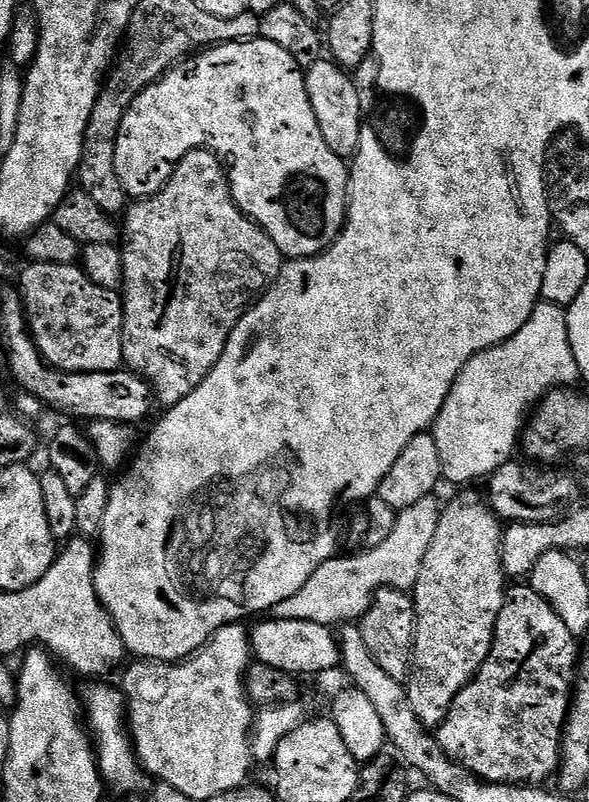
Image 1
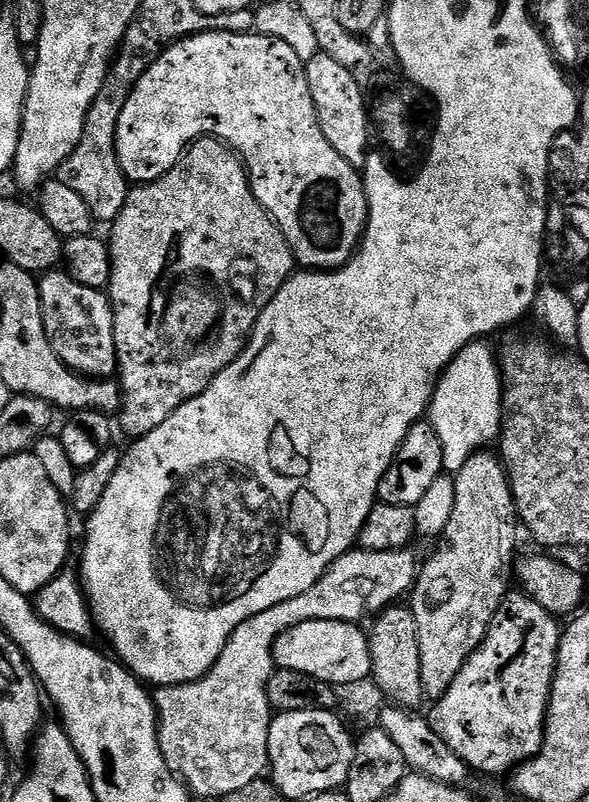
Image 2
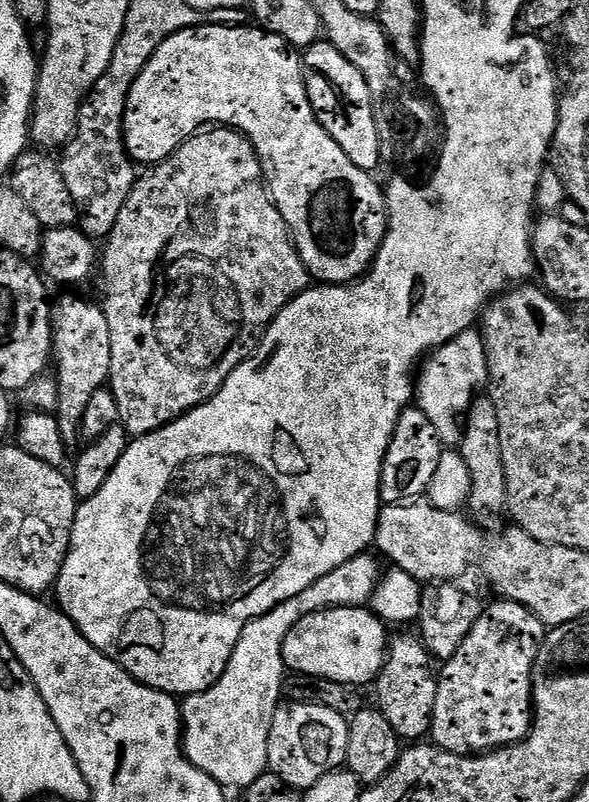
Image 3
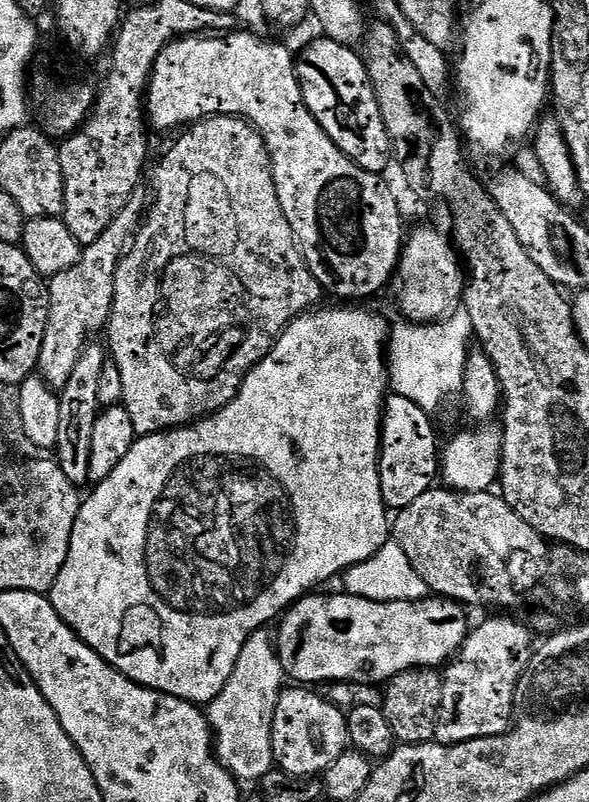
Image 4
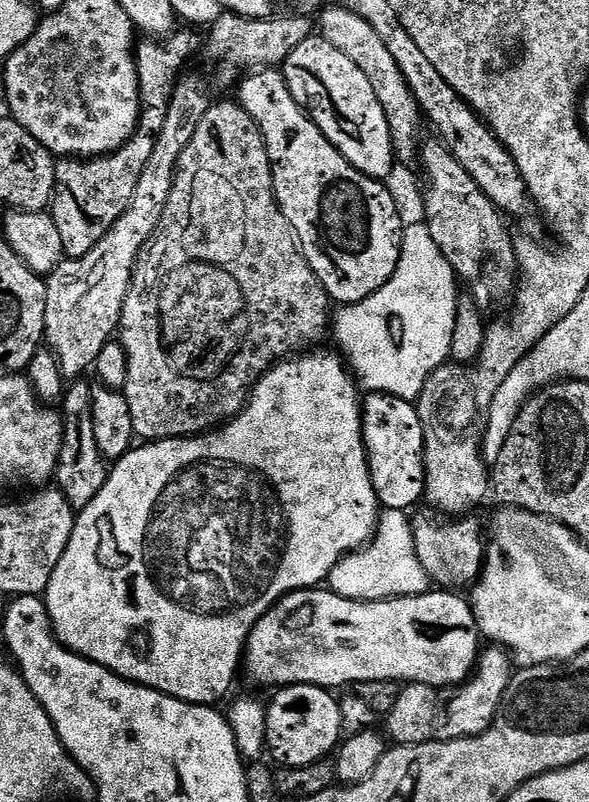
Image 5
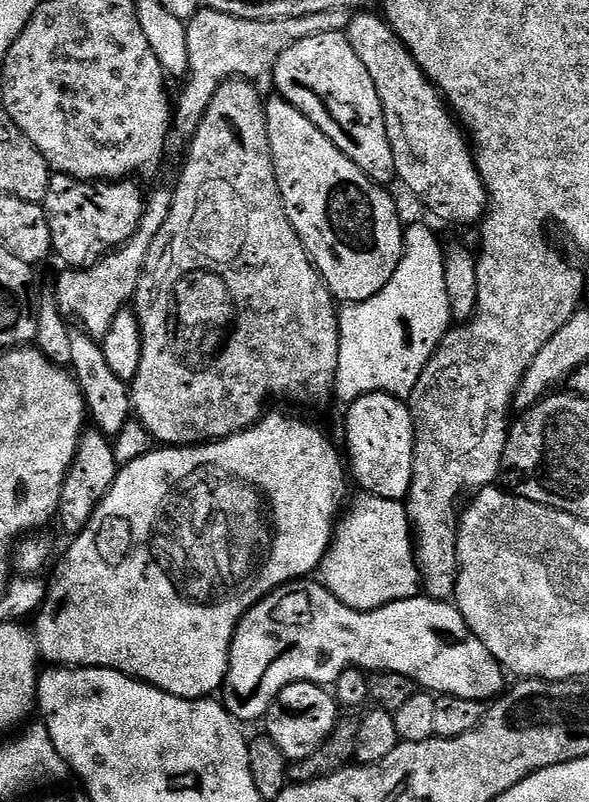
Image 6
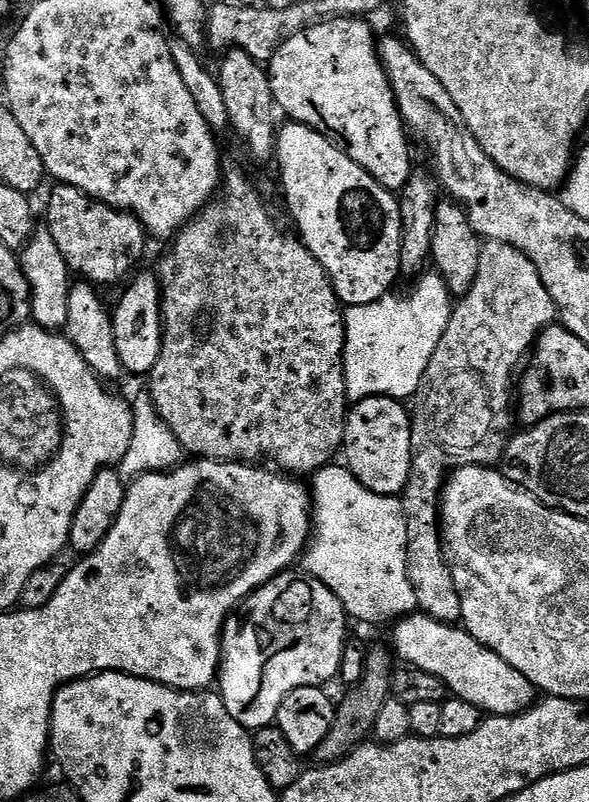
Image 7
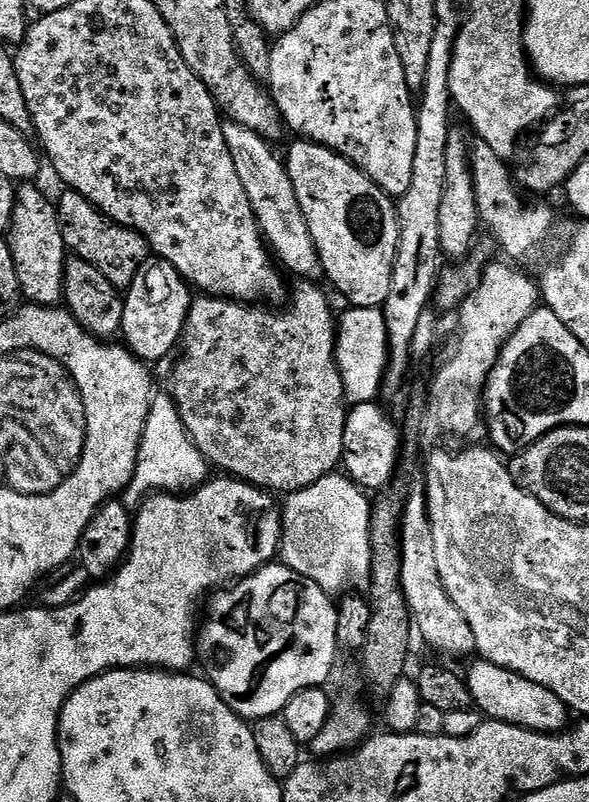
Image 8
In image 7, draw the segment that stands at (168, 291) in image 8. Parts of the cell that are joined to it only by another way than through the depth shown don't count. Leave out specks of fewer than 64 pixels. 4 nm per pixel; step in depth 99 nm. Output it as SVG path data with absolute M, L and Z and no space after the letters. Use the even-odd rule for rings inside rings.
M137 271L131 277L128 289L120 296L116 308L112 312L114 326L114 346L118 346L118 358L122 362L125 373L133 372L136 376L147 377L158 362L158 354L162 354L164 345L164 316L160 312L162 281L155 271Z

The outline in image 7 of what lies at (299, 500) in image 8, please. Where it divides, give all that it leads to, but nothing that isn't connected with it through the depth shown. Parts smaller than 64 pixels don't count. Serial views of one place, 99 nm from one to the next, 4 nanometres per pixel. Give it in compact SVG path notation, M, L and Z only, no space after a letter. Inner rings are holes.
M339 463L320 468L311 477L312 534L302 553L303 571L325 584L353 621L399 621L418 609L408 573L403 503L397 497L366 490L355 474Z

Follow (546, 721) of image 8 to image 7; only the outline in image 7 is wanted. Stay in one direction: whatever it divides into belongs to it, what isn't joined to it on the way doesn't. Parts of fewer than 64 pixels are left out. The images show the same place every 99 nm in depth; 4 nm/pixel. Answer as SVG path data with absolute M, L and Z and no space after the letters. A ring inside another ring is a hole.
M409 614L393 628L396 629L392 632L391 647L404 664L412 664L426 674L434 674L434 678L442 678L455 699L478 706L481 713L513 716L536 703L538 689L525 676L518 674L514 666L494 654L494 650L478 643L463 626L443 624L432 616Z

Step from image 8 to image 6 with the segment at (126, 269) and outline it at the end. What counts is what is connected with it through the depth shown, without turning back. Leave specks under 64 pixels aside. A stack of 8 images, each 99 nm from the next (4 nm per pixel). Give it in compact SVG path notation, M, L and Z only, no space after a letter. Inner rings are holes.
M58 172L50 178L50 186L46 190L44 199L44 213L50 222L52 231L52 251L69 269L89 268L94 266L106 255L121 248L138 230L142 222L146 192L136 185L135 179L126 180L79 180L73 176L67 176L64 172Z

